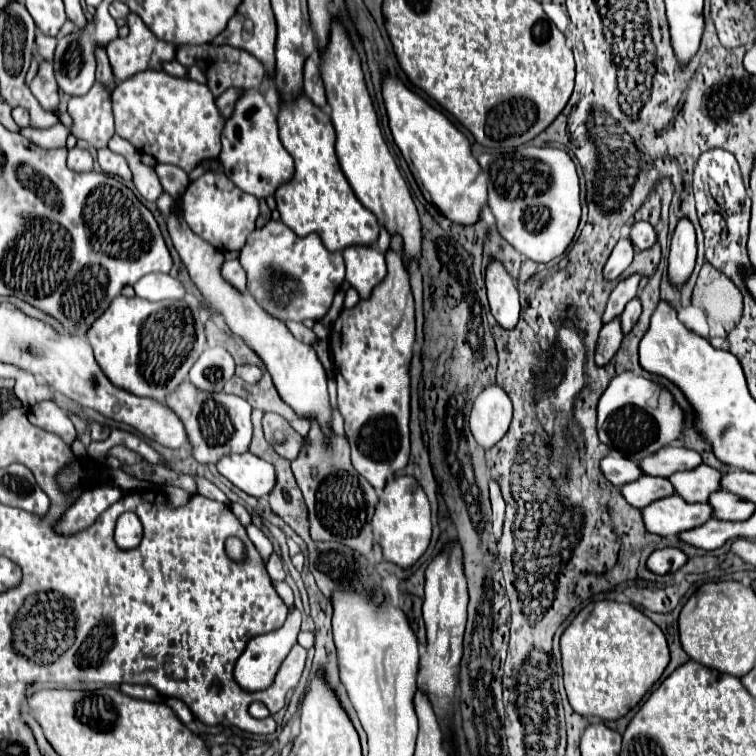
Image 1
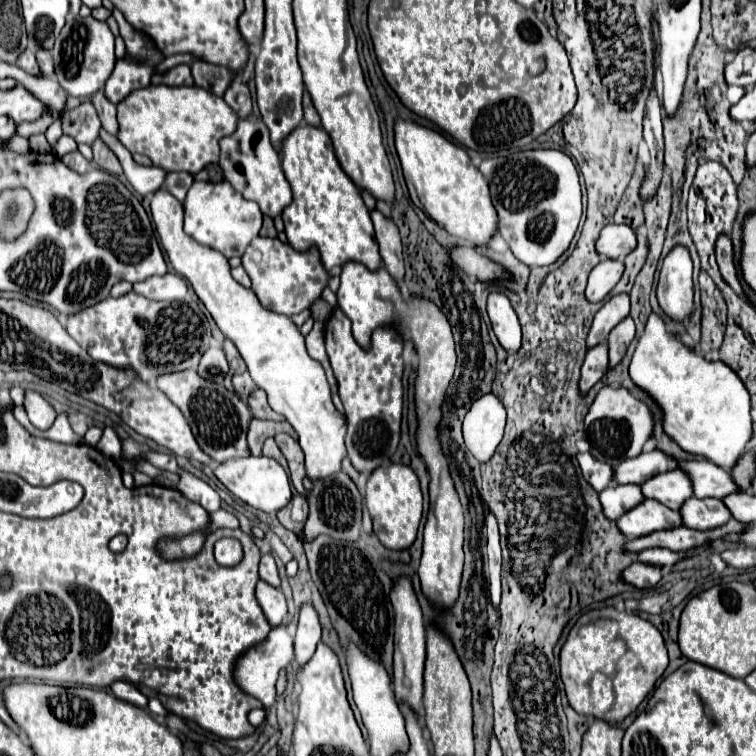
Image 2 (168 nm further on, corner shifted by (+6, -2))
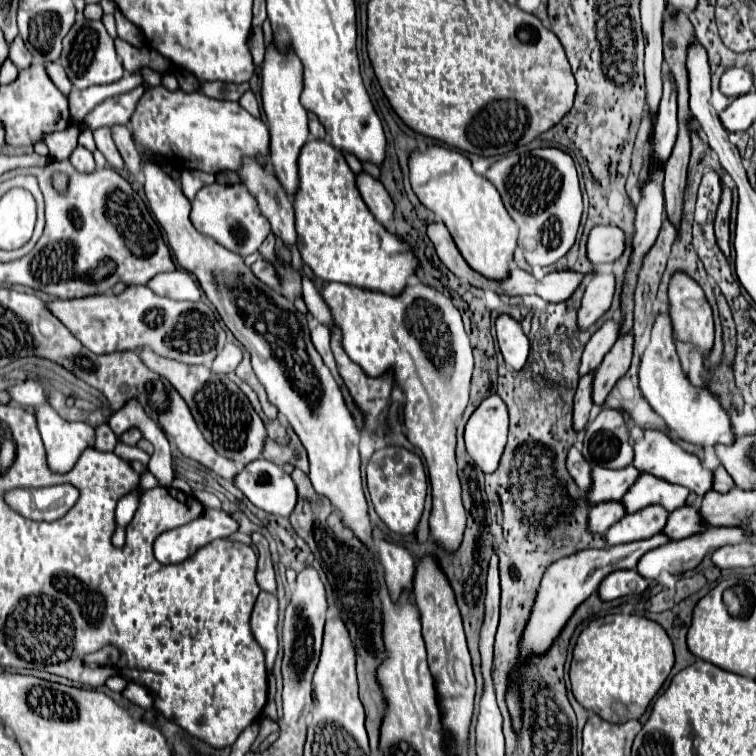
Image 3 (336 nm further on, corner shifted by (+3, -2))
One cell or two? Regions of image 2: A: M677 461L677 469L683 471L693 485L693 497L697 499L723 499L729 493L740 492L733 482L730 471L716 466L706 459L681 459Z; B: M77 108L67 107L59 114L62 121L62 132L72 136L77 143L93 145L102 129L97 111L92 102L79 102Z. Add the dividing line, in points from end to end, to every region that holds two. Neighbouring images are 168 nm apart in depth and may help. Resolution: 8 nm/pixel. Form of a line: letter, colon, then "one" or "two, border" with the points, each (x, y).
A: one
B: one

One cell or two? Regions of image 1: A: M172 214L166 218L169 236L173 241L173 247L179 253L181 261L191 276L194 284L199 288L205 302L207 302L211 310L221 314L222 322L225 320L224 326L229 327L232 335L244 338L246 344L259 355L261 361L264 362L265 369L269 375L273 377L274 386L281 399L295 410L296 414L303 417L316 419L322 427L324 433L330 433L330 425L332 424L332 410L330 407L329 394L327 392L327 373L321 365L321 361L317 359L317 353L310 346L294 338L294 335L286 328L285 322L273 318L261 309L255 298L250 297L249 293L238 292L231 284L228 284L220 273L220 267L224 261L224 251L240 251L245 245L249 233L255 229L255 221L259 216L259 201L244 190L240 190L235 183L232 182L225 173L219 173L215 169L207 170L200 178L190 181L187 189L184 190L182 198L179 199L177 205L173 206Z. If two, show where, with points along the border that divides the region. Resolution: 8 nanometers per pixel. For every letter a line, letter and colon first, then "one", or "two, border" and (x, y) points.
A: two, border (177, 203), (186, 225), (203, 239), (223, 251)

